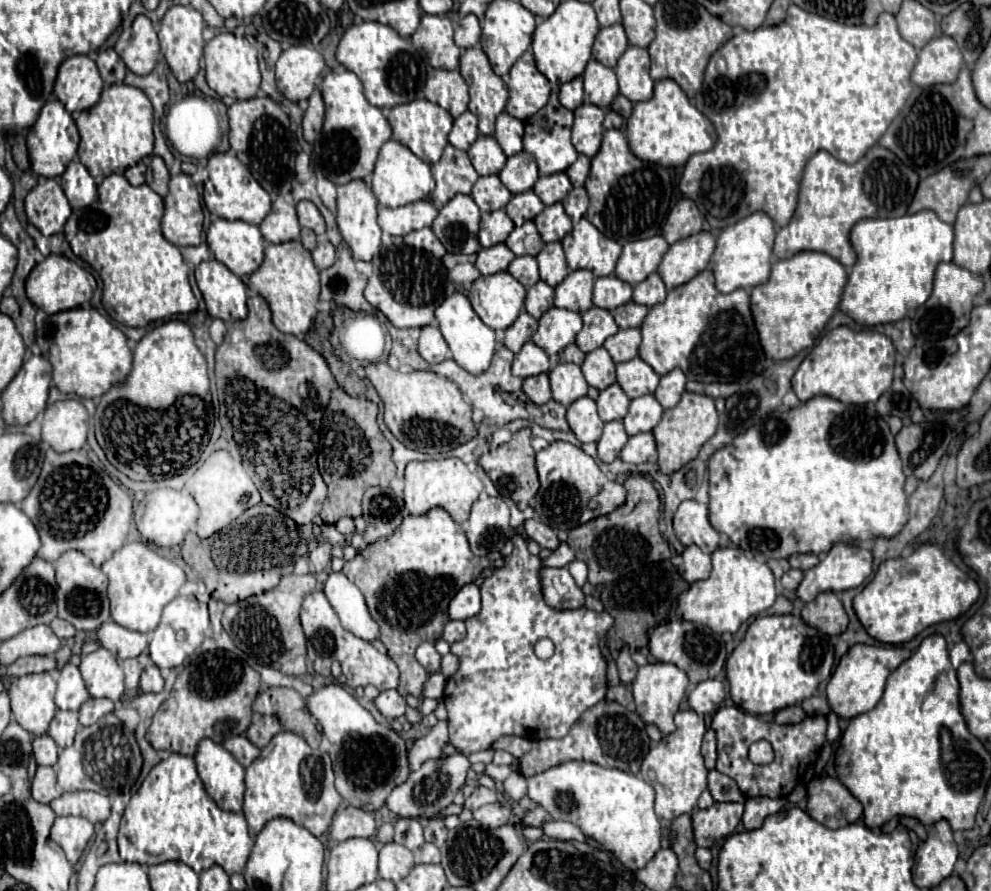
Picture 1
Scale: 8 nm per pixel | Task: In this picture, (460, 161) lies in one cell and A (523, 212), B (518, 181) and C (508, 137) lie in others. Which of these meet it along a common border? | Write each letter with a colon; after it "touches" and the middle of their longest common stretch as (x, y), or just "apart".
A: apart
B: apart
C: apart

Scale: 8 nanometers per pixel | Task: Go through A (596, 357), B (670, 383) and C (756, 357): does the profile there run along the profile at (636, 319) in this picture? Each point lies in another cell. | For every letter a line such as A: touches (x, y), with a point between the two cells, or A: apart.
A: apart
B: apart
C: touches (644, 318)

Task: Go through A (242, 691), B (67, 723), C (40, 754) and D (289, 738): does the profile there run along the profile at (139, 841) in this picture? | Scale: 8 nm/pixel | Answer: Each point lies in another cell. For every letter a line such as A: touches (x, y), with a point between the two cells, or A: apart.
A: touches (182, 754)
B: apart
C: apart
D: touches (247, 825)

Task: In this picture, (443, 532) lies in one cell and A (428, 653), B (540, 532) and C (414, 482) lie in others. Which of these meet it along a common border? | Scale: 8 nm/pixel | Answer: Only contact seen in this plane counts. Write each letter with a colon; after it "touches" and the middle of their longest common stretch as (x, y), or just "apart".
A: touches (417, 659)
B: apart
C: touches (434, 508)

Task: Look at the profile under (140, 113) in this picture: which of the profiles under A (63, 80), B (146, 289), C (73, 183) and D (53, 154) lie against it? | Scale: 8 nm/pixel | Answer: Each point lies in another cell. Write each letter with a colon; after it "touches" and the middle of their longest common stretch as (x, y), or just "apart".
A: touches (93, 105)
B: touches (111, 174)
C: touches (86, 168)
D: touches (78, 134)

